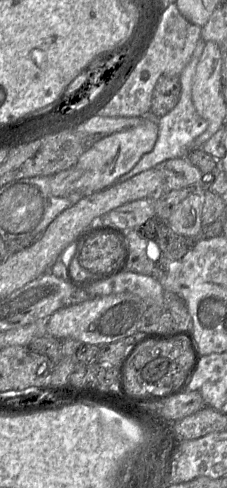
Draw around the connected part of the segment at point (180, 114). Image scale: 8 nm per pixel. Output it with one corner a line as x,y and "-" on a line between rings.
203,39
198,41
189,62
179,75
181,90
178,103
168,113
158,118
158,136
153,149
144,154
136,165
128,173
119,177
115,183
124,182
143,171
154,168
157,164
166,160
186,157
190,151
196,150
193,149
194,140
205,132
208,127
207,121
198,114
192,101
193,78
205,43

